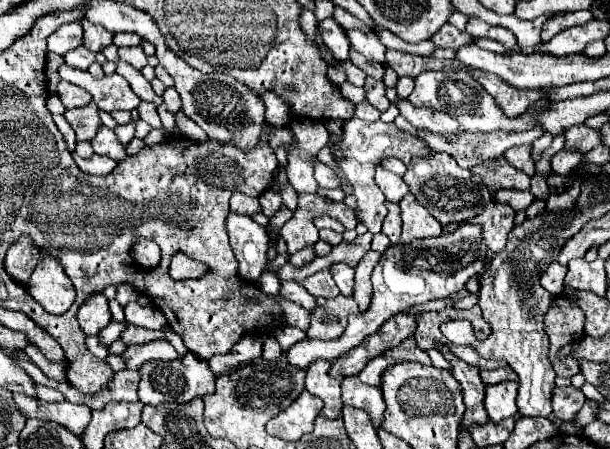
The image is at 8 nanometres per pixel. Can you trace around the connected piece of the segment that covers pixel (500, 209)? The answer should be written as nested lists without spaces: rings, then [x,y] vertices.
[[[490,202],[484,206],[484,210],[478,216],[474,216],[472,220],[466,220],[466,222],[480,224],[486,246],[492,252],[500,252],[506,246],[508,232],[514,228],[514,210],[506,204]]]

